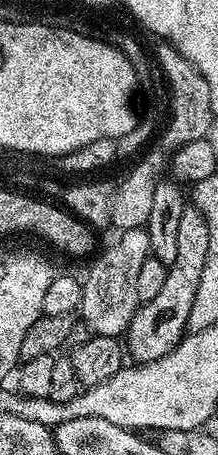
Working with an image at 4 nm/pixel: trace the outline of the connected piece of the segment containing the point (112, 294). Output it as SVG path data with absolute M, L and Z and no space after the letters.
M127 229L115 245L110 245L94 261L94 266L86 273L86 281L81 282L82 304L81 320L85 321L99 337L121 338L132 323L138 310L136 279L144 259L150 256L150 244L145 229Z

